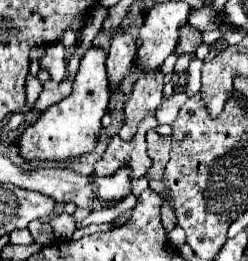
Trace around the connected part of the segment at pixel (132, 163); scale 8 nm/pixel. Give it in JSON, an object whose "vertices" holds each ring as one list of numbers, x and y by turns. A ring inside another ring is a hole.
{"vertices":[[155,116,145,118,139,124,137,134,133,136,133,140,125,142,119,136,113,136,103,158,95,164,95,174,97,176,113,176,113,172,117,172,117,168,131,168,131,178,141,178,149,166,151,160,147,153,147,142,145,142,145,134,155,128,159,122]]}

